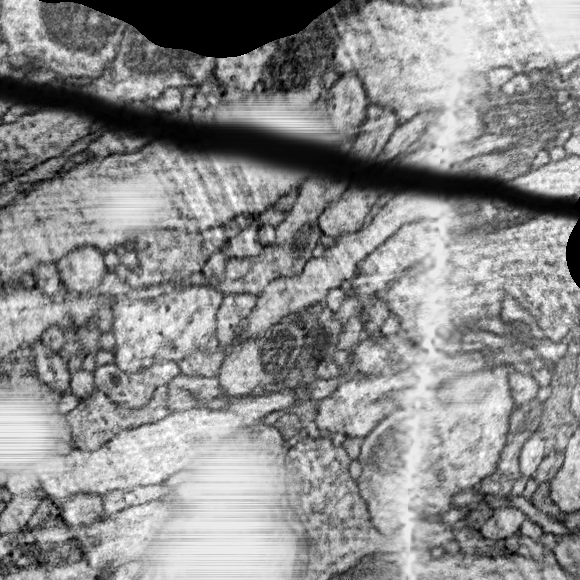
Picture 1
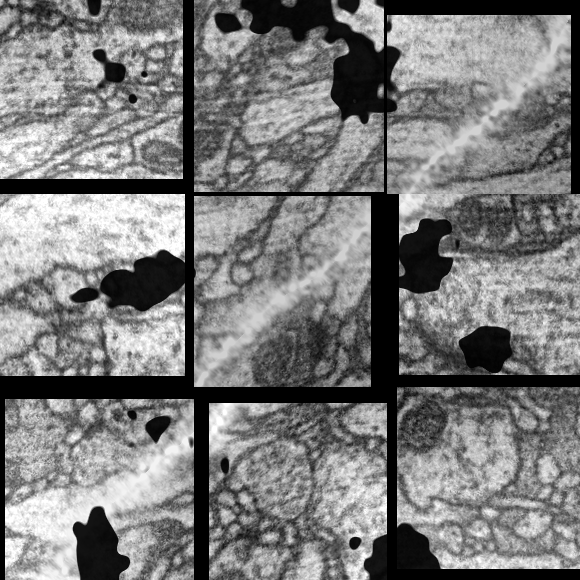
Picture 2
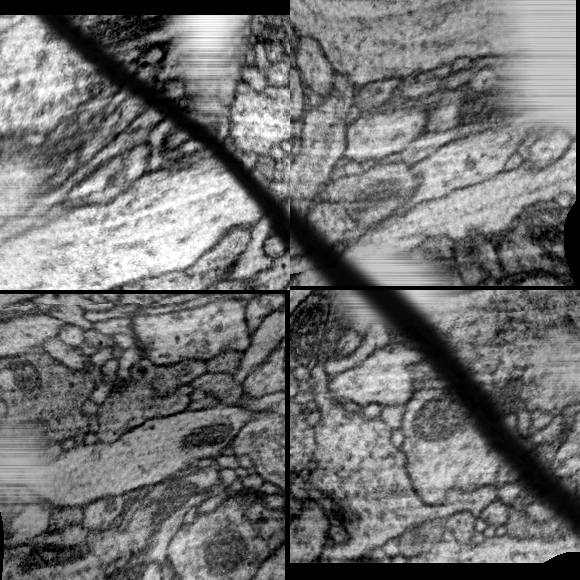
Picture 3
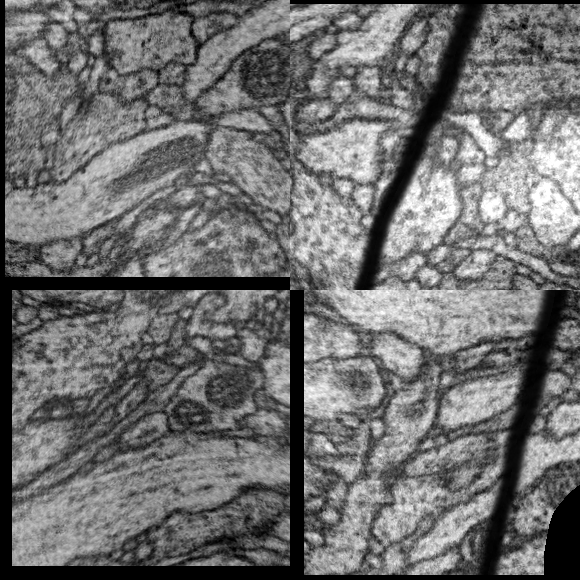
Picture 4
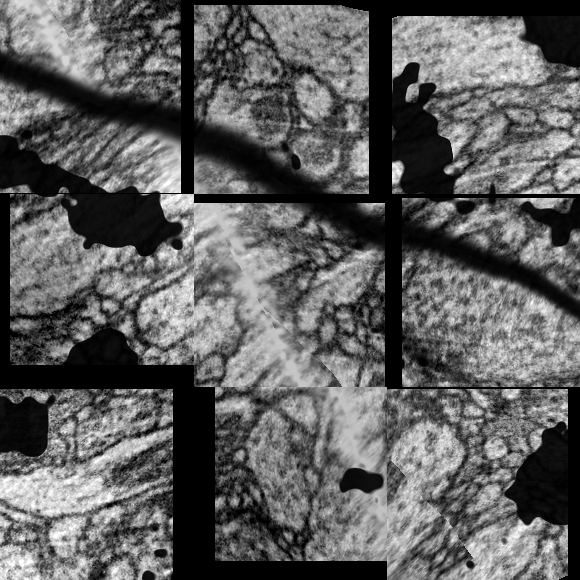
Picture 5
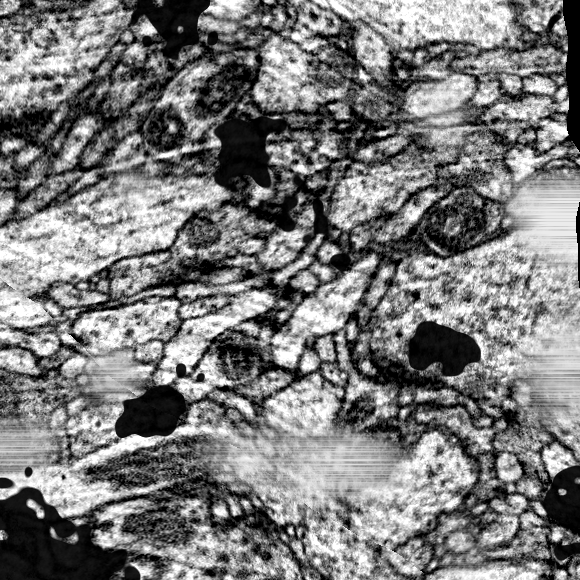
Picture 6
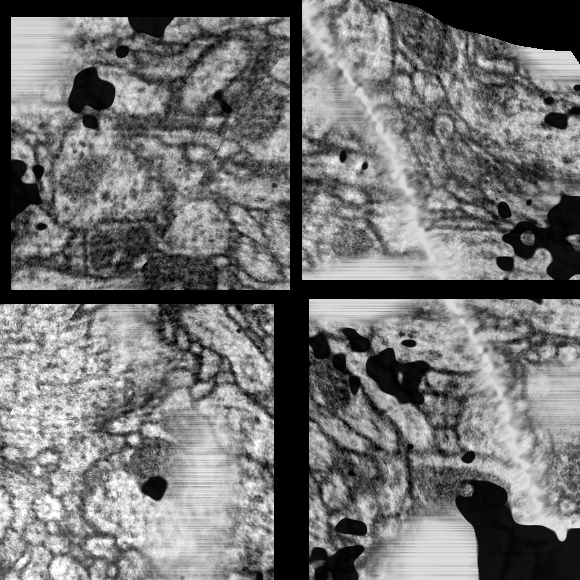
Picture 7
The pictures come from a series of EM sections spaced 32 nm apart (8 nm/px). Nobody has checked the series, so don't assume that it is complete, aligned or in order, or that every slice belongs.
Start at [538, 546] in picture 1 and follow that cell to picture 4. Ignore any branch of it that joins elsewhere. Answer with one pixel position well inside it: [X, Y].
[524, 283]

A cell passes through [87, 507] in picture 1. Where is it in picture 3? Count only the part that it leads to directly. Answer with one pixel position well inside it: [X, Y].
[102, 514]

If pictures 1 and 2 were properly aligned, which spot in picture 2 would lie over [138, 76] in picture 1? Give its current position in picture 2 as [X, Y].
[132, 29]

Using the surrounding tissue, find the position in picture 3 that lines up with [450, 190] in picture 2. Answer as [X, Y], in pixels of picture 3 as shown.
[404, 217]

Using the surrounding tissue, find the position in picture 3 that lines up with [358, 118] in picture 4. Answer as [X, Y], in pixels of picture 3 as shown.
[379, 349]

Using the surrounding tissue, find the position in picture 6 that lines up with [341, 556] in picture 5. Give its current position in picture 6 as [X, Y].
[334, 545]

